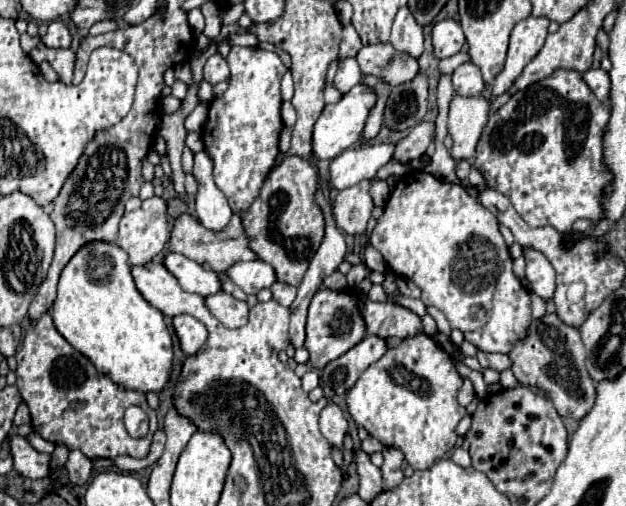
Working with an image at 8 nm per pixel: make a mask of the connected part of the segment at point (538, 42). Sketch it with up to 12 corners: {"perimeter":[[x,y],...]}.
{"perimeter":[[529,16],[513,28],[493,98],[505,94],[539,54],[547,18]]}

